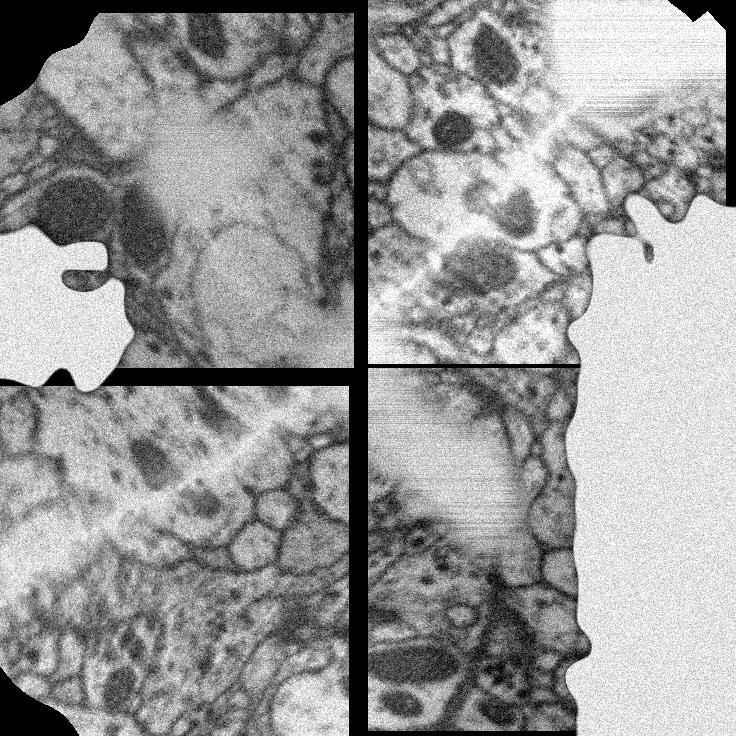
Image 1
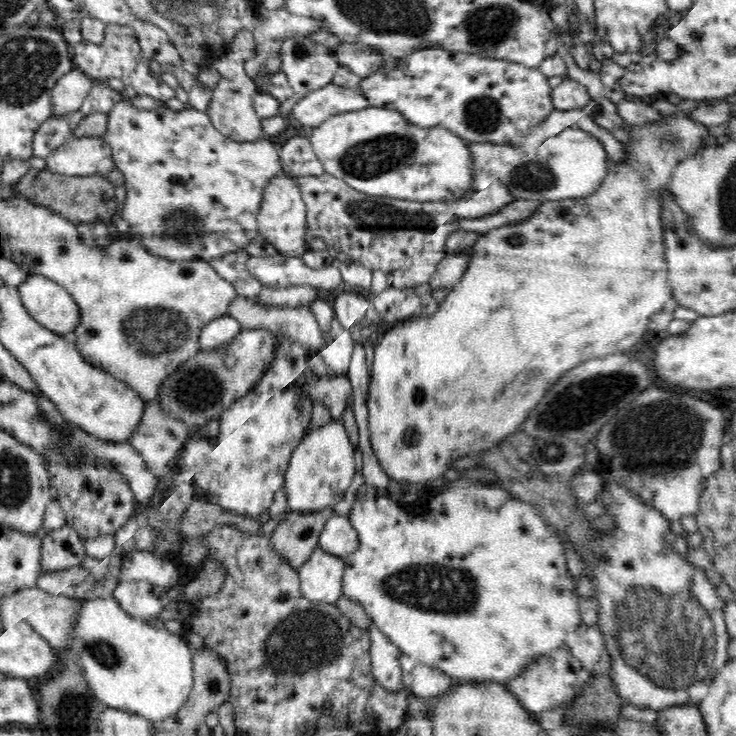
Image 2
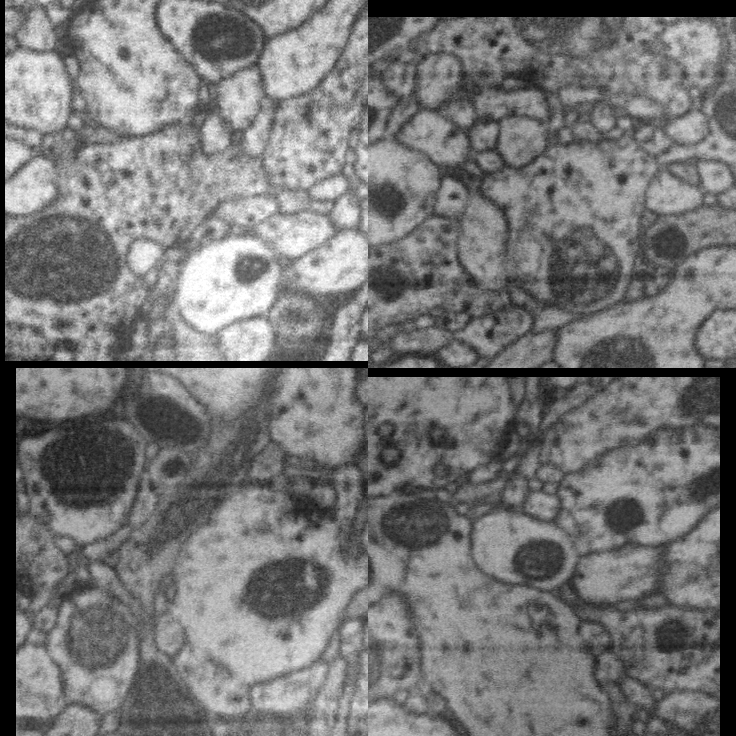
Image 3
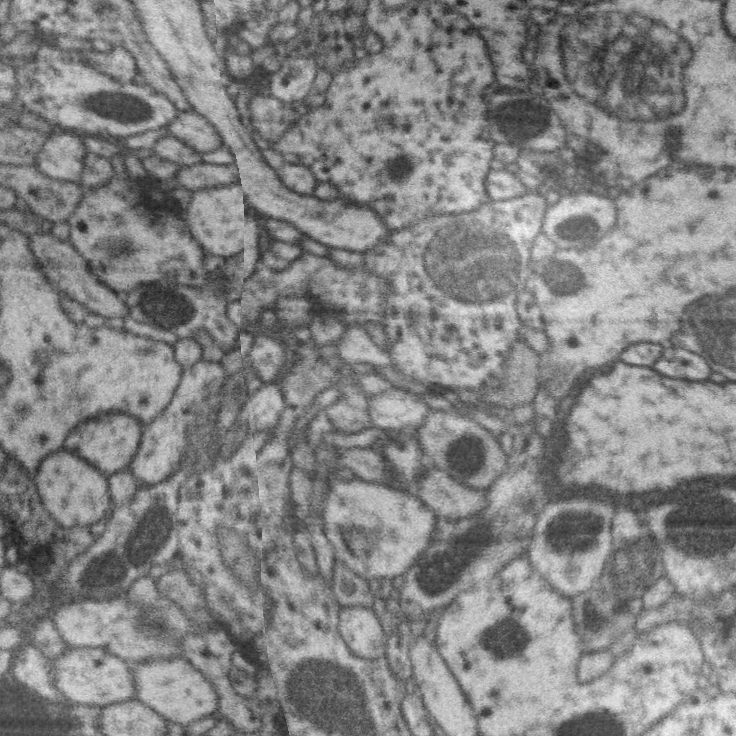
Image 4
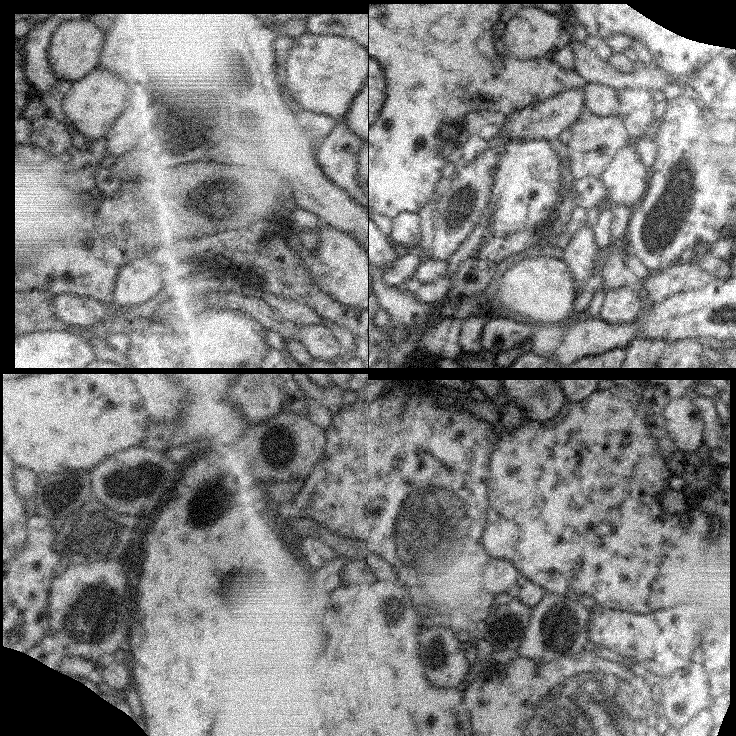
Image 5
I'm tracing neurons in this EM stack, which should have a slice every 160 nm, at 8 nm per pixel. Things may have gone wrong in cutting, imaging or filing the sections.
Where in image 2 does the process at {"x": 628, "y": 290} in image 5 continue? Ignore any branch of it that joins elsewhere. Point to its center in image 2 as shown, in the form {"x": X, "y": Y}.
{"x": 232, "y": 115}

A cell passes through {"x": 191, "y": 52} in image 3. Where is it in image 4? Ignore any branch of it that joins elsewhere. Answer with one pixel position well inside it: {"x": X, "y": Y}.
{"x": 112, "y": 446}

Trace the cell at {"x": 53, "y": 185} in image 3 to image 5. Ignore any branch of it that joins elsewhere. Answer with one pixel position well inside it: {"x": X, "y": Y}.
{"x": 137, "y": 280}

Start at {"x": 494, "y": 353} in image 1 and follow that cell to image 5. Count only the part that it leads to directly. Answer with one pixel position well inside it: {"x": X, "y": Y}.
{"x": 542, "y": 289}

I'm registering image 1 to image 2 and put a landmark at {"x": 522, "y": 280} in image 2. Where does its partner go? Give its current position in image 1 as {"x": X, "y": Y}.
{"x": 278, "y": 221}

